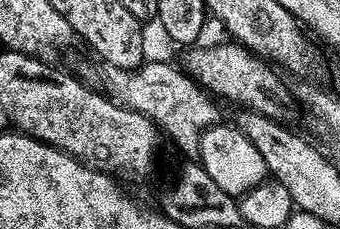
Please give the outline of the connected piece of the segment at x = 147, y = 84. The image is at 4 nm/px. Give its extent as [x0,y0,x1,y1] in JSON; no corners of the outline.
[107,60,220,162]

